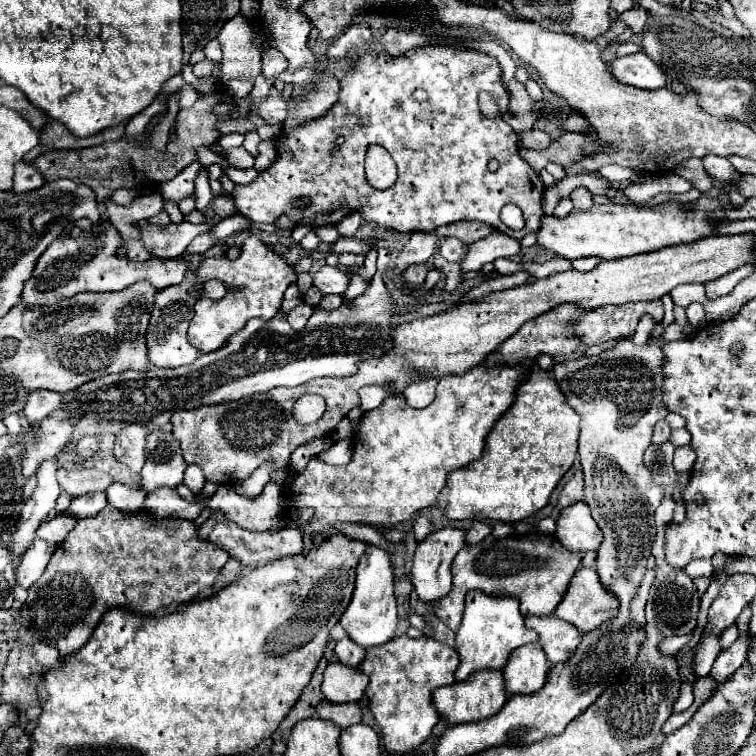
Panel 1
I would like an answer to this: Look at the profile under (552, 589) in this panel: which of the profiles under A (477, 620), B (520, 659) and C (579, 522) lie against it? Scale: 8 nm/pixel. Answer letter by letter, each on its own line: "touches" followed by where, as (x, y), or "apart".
A: touches (490, 595)
B: apart
C: touches (565, 545)

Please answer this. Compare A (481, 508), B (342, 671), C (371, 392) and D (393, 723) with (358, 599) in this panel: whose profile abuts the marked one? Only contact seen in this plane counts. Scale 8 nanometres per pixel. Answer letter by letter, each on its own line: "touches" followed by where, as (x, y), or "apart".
A: apart
B: apart
C: apart
D: touches (382, 644)

